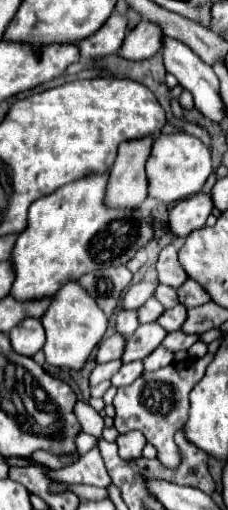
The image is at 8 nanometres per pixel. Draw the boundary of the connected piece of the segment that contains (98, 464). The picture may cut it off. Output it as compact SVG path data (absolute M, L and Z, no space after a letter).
M92 448L88 454L80 456L74 464L64 466L60 470L46 468L46 476L54 482L62 484L92 484L100 488L110 486L110 476L104 468L104 460L98 452L98 448Z

